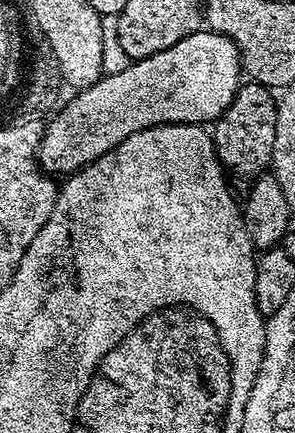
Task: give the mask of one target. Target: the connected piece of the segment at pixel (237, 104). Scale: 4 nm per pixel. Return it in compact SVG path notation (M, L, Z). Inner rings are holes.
M255 81L245 82L236 91L231 105L213 124L216 155L234 179L253 181L271 166L274 136L277 133L277 100L272 95L271 88Z

